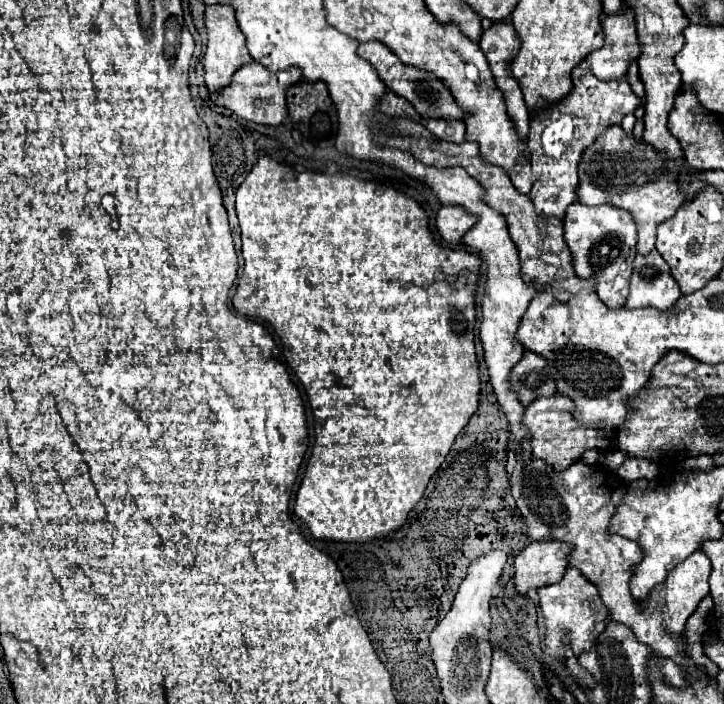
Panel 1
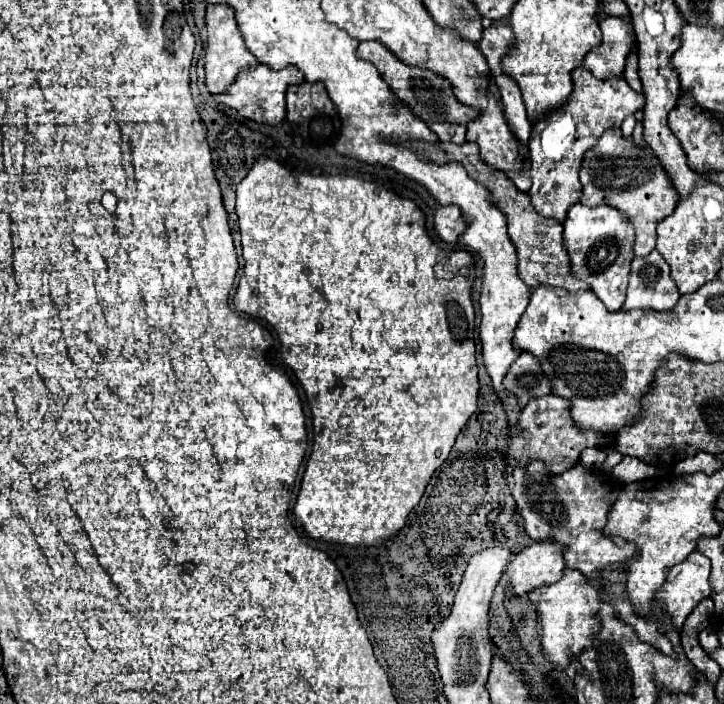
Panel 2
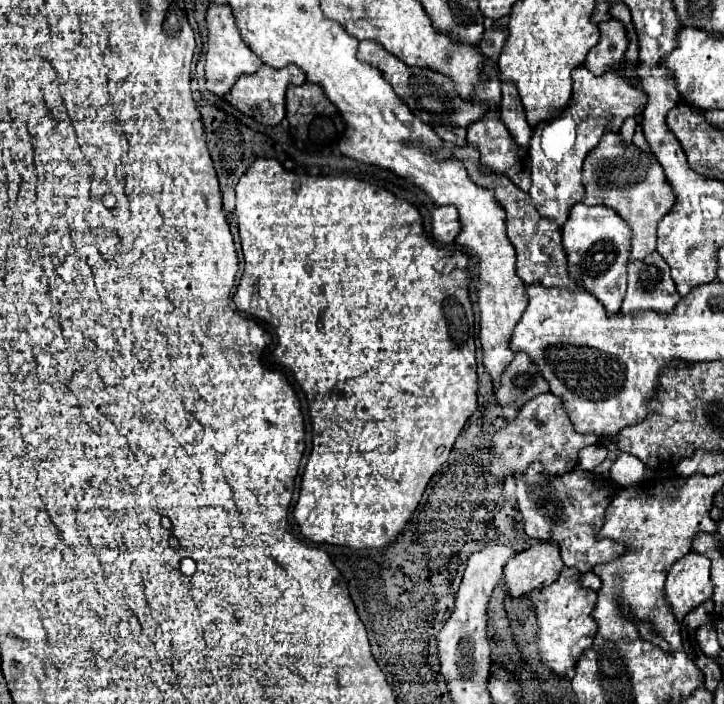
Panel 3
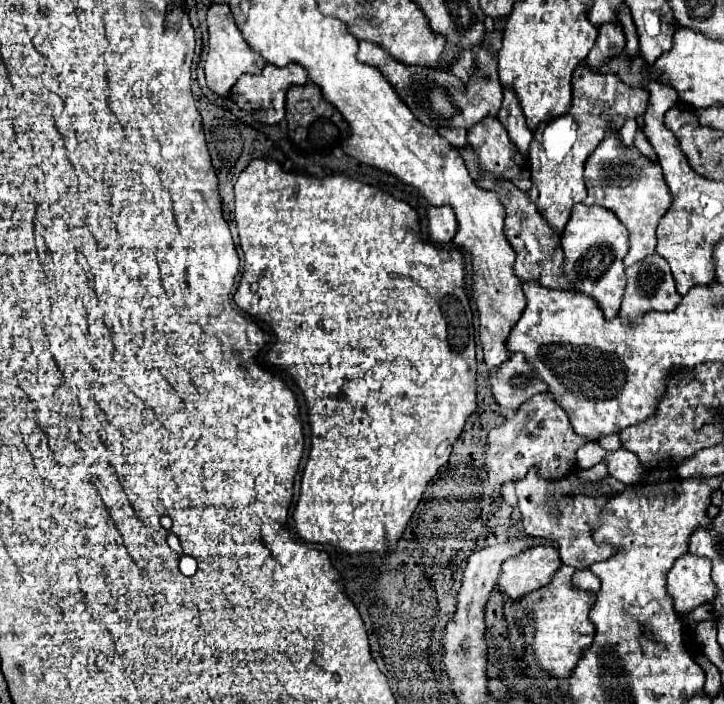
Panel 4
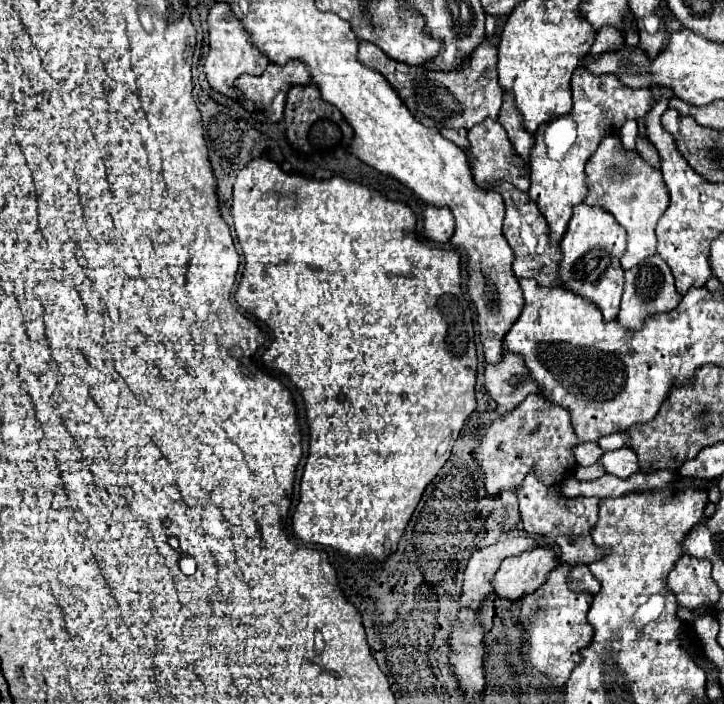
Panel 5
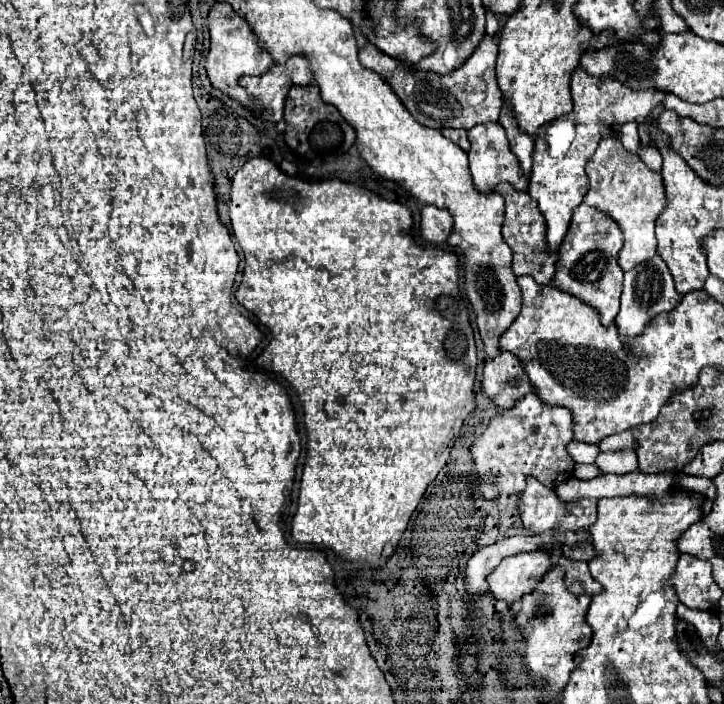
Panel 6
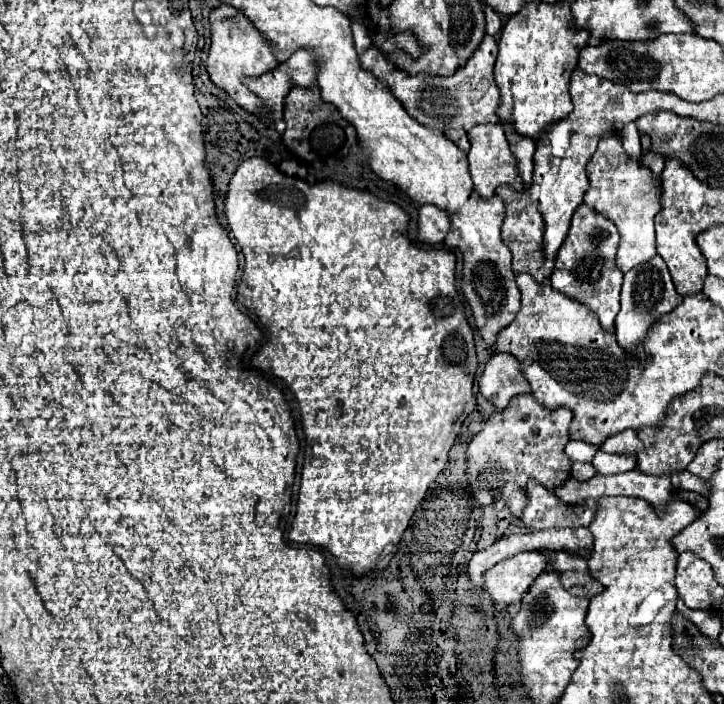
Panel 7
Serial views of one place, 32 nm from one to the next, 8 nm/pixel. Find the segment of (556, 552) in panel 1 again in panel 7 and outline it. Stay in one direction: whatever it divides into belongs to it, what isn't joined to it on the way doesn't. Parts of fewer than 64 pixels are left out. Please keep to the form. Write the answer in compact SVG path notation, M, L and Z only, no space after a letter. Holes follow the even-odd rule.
M522 552L502 560L484 574L486 592L494 602L514 604L520 602L528 586L546 570L548 558L542 552Z

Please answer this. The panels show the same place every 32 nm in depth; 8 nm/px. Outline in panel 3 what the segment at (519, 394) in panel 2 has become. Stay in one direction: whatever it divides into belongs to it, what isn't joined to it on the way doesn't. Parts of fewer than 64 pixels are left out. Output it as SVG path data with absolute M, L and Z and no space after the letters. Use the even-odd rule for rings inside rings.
M518 352L504 370L500 386L496 386L494 392L502 406L520 410L532 396L546 394L550 392L550 388L544 376L540 376L540 370L532 362L532 358L524 352Z

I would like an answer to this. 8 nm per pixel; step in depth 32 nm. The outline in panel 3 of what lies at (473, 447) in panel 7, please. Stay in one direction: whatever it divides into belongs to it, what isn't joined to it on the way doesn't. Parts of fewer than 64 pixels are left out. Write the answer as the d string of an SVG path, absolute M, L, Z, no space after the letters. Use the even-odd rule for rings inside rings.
M540 394L536 398L532 398L530 402L526 402L520 410L518 416L514 420L510 420L504 428L500 428L494 436L494 448L492 448L492 476L496 480L504 480L508 476L514 476L514 472L524 472L532 462L542 462L544 464L544 474L548 476L562 476L570 470L576 468L578 462L578 452L586 446L596 444L598 440L604 438L596 438L596 436L584 436L584 434L576 434L574 426L562 406L562 400L554 394Z

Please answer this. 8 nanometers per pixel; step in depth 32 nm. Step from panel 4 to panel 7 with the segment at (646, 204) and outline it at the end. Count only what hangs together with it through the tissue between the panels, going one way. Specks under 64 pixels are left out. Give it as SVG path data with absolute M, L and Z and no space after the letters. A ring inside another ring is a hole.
M610 136L602 138L598 144L598 150L590 158L586 166L586 174L590 180L590 190L584 196L584 204L600 212L602 216L610 218L618 230L620 230L620 248L616 254L616 266L622 272L628 272L630 268L648 262L656 256L656 238L654 238L654 216L660 212L660 178L654 176L640 160L630 158L620 138Z

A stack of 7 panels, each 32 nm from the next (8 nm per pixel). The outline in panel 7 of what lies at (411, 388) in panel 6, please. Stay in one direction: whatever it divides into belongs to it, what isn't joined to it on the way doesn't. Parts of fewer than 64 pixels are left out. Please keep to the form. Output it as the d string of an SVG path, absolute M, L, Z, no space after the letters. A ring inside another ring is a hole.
M258 156L242 162L236 174L232 176L226 194L226 216L228 226L246 258L236 298L240 304L248 306L248 310L262 320L266 330L274 330L270 340L252 358L252 366L258 370L270 368L270 372L276 378L284 380L294 392L302 412L302 426L306 434L306 458L302 468L300 496L290 530L290 540L296 544L314 544L330 550L340 566L350 568L356 574L360 572L364 574L368 570L382 570L392 560L396 544L404 534L404 530L408 528L408 522L416 506L424 498L428 486L442 472L448 460L448 452L456 436L460 434L464 418L476 406L472 384L478 362L474 350L474 334L466 318L466 306L456 290L456 256L454 252L448 250L416 246L408 238L410 216L398 204L384 202L370 192L348 188L340 182L308 184L304 180L290 178L282 174L274 164Z

